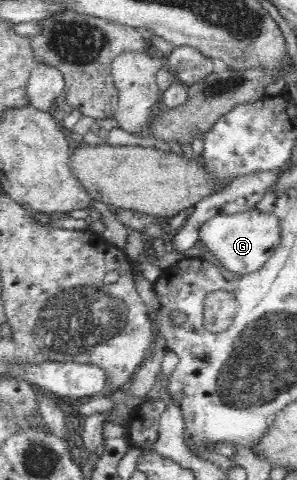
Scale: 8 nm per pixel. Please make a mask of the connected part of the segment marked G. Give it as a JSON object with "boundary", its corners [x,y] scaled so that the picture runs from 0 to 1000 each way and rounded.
{"boundary":[[[862,435],[815,446],[741,446],[680,467],[667,488],[670,502],[714,523],[741,546],[741,556],[801,575],[875,565],[919,533],[946,500],[933,452],[923,446],[886,446]]]}

